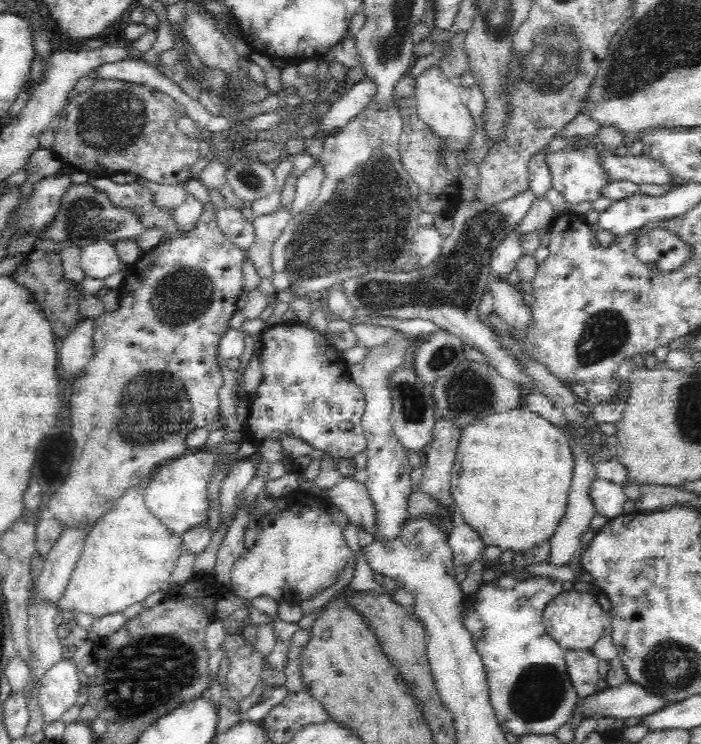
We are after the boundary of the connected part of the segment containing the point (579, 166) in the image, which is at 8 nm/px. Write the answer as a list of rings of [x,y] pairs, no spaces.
[[[592,146],[585,148],[563,149],[545,155],[551,174],[552,186],[562,194],[568,204],[591,203],[603,196],[604,188],[614,181],[610,169],[604,165],[604,159]]]

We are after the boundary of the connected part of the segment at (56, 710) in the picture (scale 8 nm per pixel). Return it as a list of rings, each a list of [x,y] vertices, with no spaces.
[[[69,651],[51,666],[44,677],[39,706],[42,709],[43,728],[58,723],[64,712],[76,704],[81,683],[78,662]]]

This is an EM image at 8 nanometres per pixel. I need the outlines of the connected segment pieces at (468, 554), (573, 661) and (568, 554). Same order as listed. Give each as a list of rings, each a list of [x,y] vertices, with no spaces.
[[[459,521],[449,533],[448,544],[454,553],[454,561],[458,566],[468,566],[481,558],[487,544],[468,523]]]
[[[564,649],[564,656],[567,672],[579,699],[586,700],[598,690],[599,659],[586,649]]]
[[[571,440],[570,447],[574,452],[575,476],[563,519],[560,520],[558,528],[550,537],[552,539],[552,552],[550,552],[549,562],[558,566],[570,562],[574,552],[580,546],[580,538],[588,532],[590,522],[596,516],[596,511],[589,503],[586,492],[590,480],[594,478],[593,470],[585,460],[585,454],[581,452],[581,448],[575,446]]]

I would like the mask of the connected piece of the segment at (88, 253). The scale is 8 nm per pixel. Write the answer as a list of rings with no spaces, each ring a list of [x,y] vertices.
[[[93,241],[82,247],[81,268],[86,277],[106,280],[124,267],[113,244]]]

